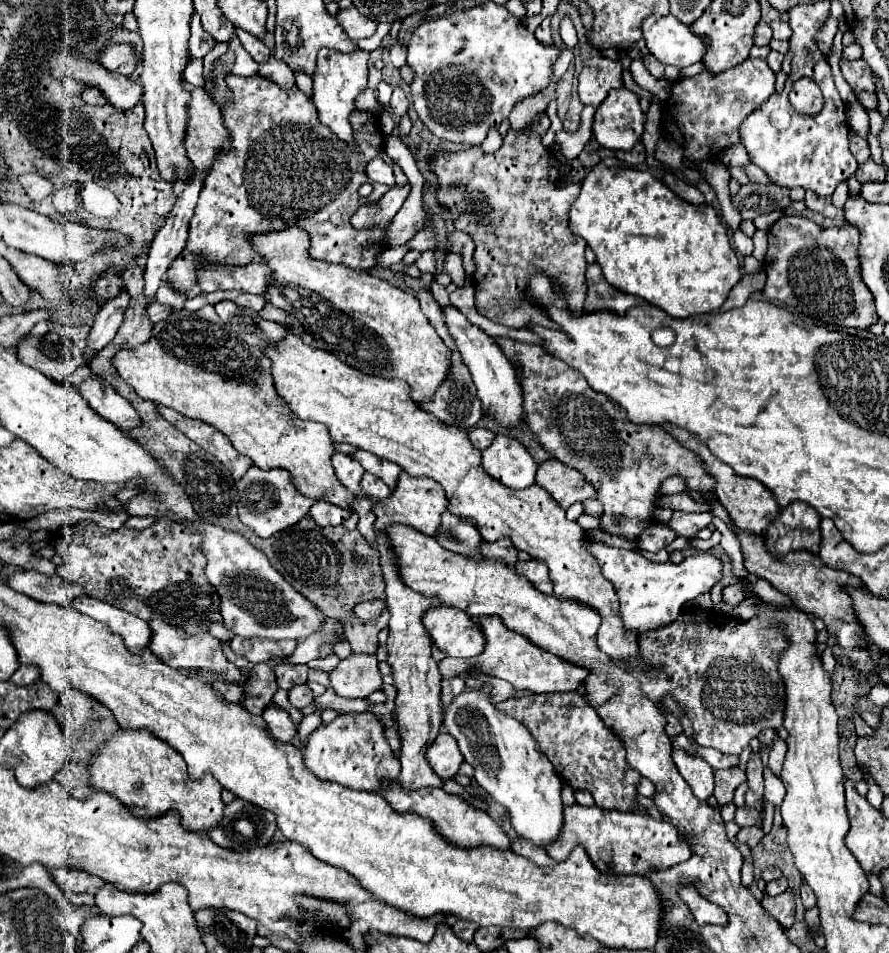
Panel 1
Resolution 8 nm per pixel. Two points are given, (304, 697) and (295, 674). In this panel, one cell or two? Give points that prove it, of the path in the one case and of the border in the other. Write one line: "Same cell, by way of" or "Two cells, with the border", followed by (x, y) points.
Two cells, with the border (288, 691), (293, 686), (296, 685), (307, 685)

